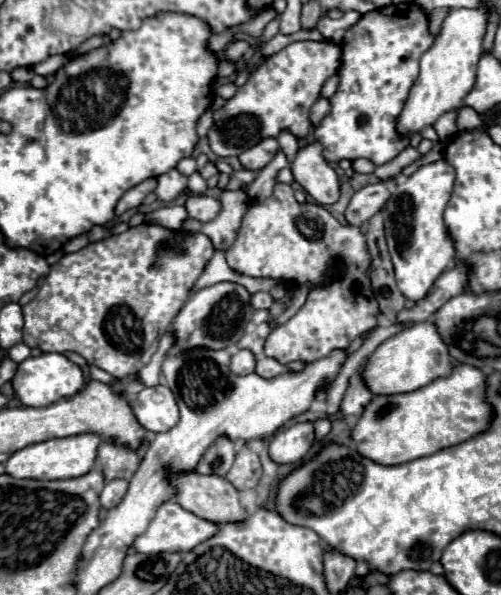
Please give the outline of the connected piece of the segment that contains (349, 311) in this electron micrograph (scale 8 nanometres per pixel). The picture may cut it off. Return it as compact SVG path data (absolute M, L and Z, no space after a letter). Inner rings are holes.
M276 183L270 199L250 203L240 233L230 251L226 251L226 261L240 275L280 277L286 281L292 279L296 285L310 285L308 299L300 311L270 331L266 339L264 355L282 365L290 361L314 363L336 349L346 349L358 337L368 339L378 327L380 309L370 287L374 267L366 235L360 227L338 223L322 205L300 205L290 185ZM334 265L338 267L338 277L328 275ZM356 277L362 277L362 285Z

